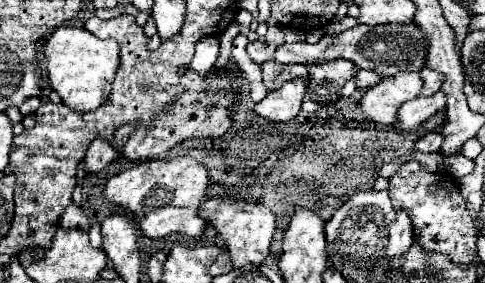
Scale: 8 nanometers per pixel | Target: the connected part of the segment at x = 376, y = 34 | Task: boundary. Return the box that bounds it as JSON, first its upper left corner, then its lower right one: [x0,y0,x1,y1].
[275,23,429,77]

